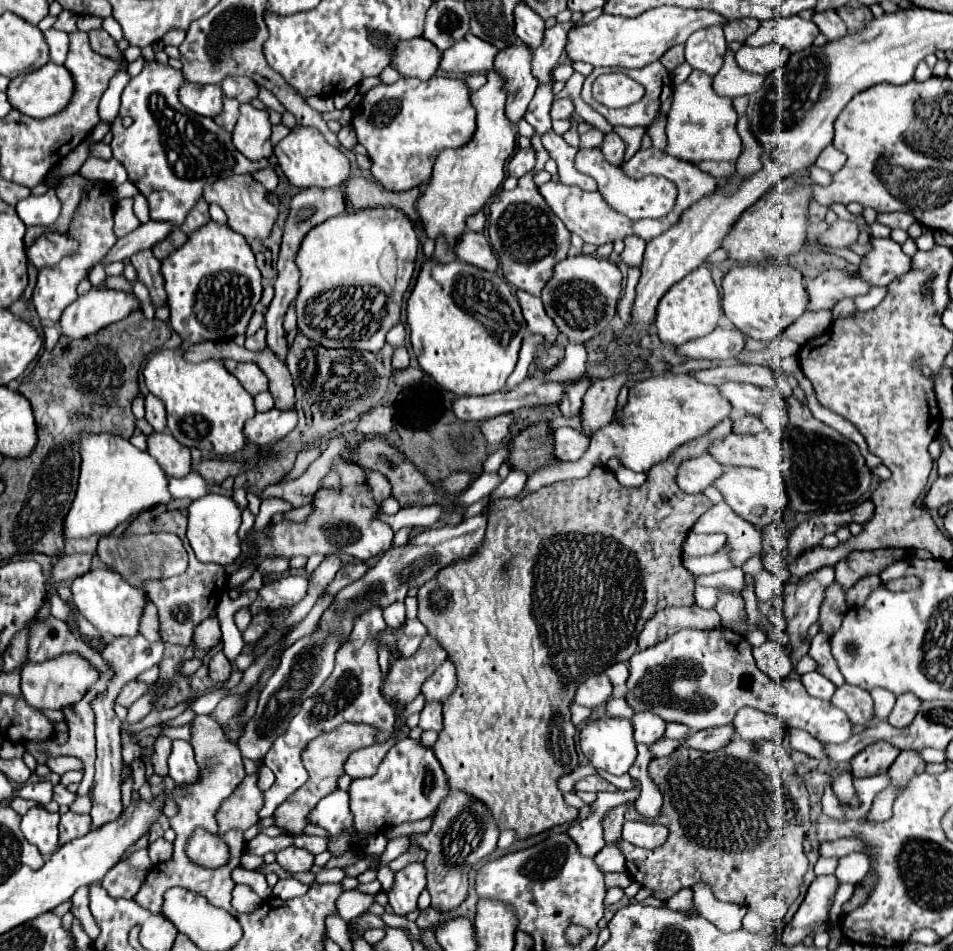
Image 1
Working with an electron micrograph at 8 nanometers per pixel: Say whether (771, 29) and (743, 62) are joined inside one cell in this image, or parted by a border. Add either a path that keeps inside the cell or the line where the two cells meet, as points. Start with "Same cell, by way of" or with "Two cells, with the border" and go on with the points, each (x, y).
Two cells, with the border (746, 44), (760, 47), (766, 44), (778, 43), (786, 48), (788, 52), (791, 52), (791, 54)

